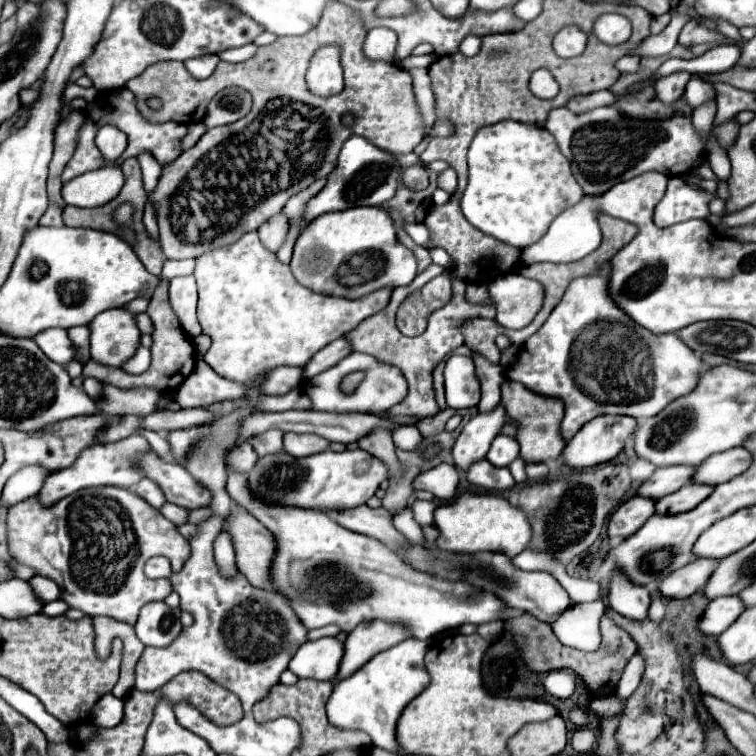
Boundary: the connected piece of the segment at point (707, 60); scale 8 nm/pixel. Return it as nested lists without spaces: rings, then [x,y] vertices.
[[[721,45],[721,47],[715,47],[711,51],[707,51],[705,55],[701,57],[695,57],[695,59],[689,59],[689,61],[683,61],[683,59],[667,59],[655,75],[649,77],[651,85],[661,79],[661,77],[667,77],[675,71],[687,71],[687,73],[721,73],[721,71],[727,71],[731,69],[733,65],[737,65],[741,57],[741,51],[735,47],[735,45]]]

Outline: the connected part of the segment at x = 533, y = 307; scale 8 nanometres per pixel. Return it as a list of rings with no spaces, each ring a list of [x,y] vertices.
[[[501,275],[489,285],[497,305],[497,323],[507,329],[527,327],[541,309],[541,287],[523,275]]]

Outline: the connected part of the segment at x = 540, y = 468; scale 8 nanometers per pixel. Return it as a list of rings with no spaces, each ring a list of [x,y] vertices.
[[[525,463],[525,471],[527,471],[527,477],[531,481],[541,481],[547,477],[547,465],[545,463]]]

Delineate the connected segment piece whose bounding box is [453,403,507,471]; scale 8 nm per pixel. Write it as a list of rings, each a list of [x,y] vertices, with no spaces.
[[[499,403],[495,409],[487,413],[477,413],[473,419],[469,419],[469,423],[463,427],[461,435],[455,441],[453,463],[465,471],[475,461],[485,459],[493,439],[501,433],[505,421],[507,411],[503,403]]]

